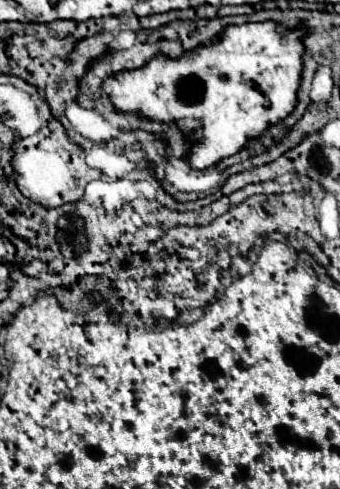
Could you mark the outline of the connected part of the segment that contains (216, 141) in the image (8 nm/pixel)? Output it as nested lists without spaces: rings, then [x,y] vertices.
[[[245,23],[229,25],[225,37],[207,47],[189,51],[179,61],[153,59],[147,67],[131,73],[121,73],[103,83],[105,93],[119,111],[137,111],[157,121],[175,121],[187,135],[193,133],[199,141],[193,145],[189,155],[189,165],[193,169],[207,169],[225,157],[235,155],[251,137],[259,137],[271,123],[287,117],[297,105],[297,87],[301,81],[301,55],[303,29],[287,29],[285,35],[279,33],[277,23]]]

